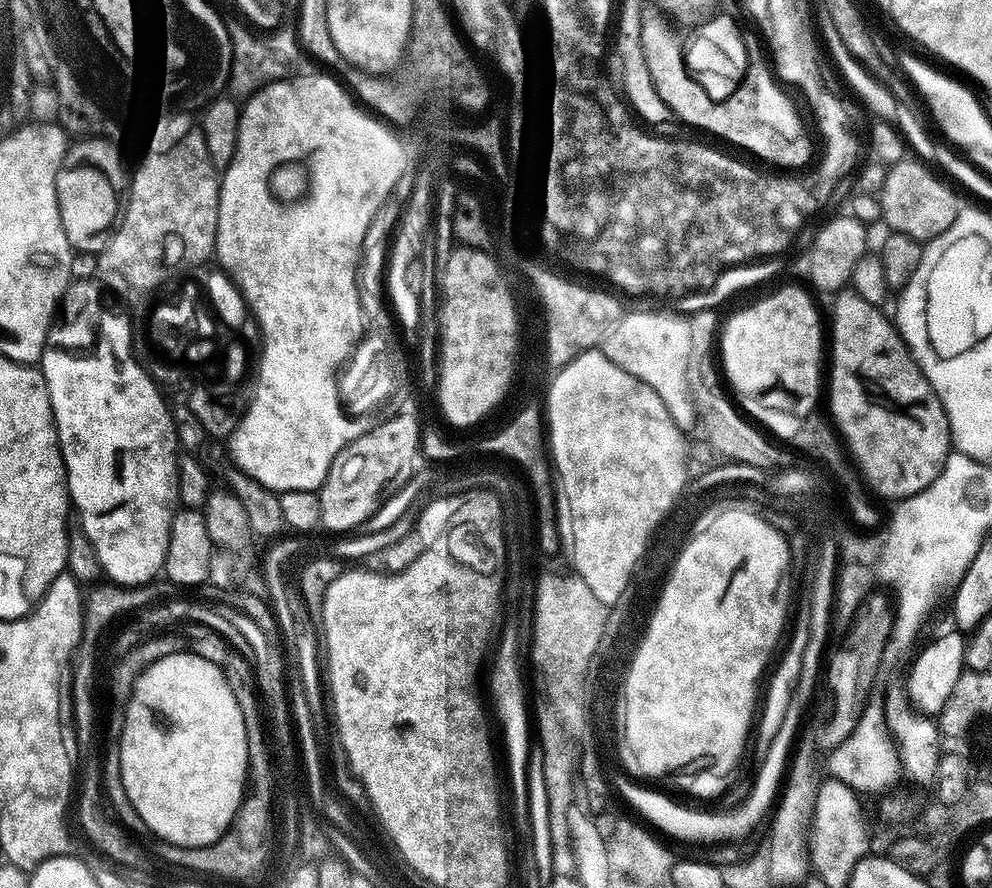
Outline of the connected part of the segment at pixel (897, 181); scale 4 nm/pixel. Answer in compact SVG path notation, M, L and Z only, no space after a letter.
M919 159L900 160L896 165L887 169L887 176L884 185L881 186L878 193L880 197L880 215L883 223L888 223L887 226L891 231L901 232L910 238L927 242L938 238L946 230L950 230L950 226L954 222L954 218L960 212L962 207L961 201L956 201L956 196L925 166Z

